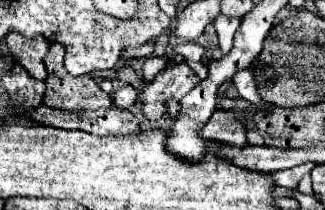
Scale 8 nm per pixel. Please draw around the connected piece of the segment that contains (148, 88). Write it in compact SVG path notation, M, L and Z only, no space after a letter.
M174 63L164 67L152 81L138 79L138 75L132 71L132 67L127 65L122 67L113 75L114 78L123 80L132 85L134 89L140 89L140 99L142 99L142 113L148 121L158 121L166 113L166 103L170 99L180 101L182 95L186 95L190 89L200 85L200 79L196 73L182 63Z

